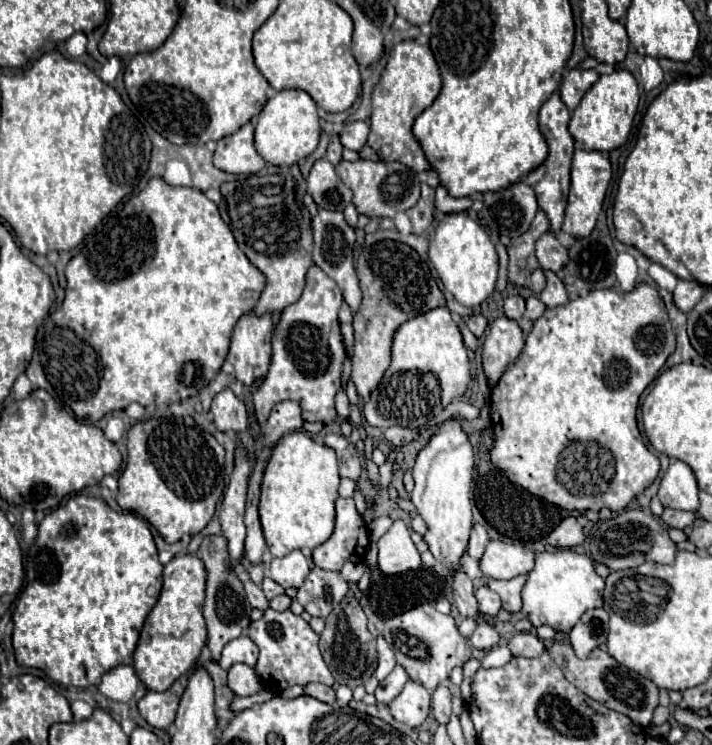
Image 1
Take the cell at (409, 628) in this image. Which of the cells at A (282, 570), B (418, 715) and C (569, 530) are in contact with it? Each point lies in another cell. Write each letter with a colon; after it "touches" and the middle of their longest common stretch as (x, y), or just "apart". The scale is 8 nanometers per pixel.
A: apart
B: touches (420, 684)
C: apart

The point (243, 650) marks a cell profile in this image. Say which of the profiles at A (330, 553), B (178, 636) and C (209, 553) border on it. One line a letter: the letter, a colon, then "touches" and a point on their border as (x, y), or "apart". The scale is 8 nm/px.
A: apart
B: apart
C: touches (221, 652)

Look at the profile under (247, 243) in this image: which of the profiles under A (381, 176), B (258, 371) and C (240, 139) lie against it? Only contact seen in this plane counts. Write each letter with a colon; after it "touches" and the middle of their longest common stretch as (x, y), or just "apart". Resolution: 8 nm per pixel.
A: apart
B: touches (262, 314)
C: touches (251, 174)

